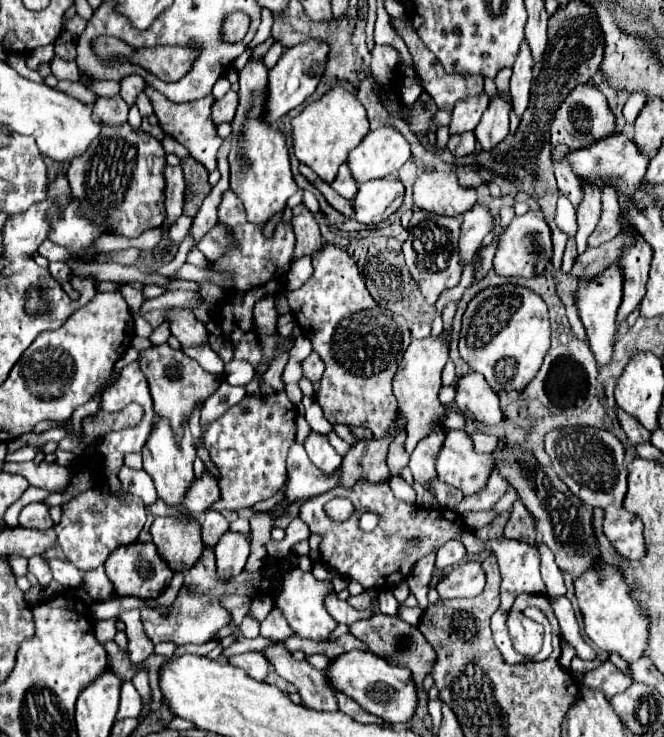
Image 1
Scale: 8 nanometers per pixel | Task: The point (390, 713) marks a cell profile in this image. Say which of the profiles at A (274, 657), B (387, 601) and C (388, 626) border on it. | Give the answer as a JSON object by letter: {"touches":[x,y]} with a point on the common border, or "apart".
{"A":{"touches":[328,681]},"B":"apart","C":{"touches":[393,665]}}

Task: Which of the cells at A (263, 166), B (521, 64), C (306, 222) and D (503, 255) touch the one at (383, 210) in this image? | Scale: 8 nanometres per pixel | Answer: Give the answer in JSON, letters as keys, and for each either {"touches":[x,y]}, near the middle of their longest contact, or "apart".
{"A":"apart","B":"apart","C":"apart","D":"apart"}

